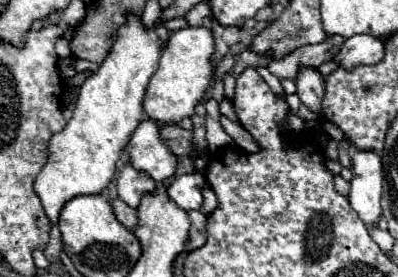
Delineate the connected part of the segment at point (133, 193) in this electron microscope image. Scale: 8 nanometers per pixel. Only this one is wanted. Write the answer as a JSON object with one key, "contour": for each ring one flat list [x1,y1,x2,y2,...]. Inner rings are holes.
{"contour":[[127,163,125,169,117,177,119,199,123,199,131,207,137,207,143,193,151,193,151,191,155,191,155,187,157,187,157,183,153,179,149,179,149,175,145,175,145,171,137,171,131,163]]}

